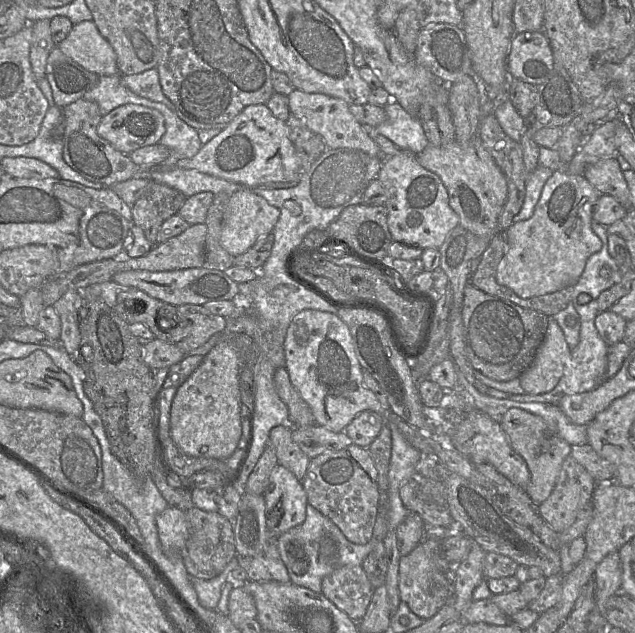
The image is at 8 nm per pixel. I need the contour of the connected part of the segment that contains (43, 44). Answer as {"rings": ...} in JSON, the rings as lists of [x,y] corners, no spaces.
{"rings":[[[43,19],[30,23],[33,31],[30,63],[36,80],[45,77],[48,56],[57,46],[51,36],[50,21]]]}

